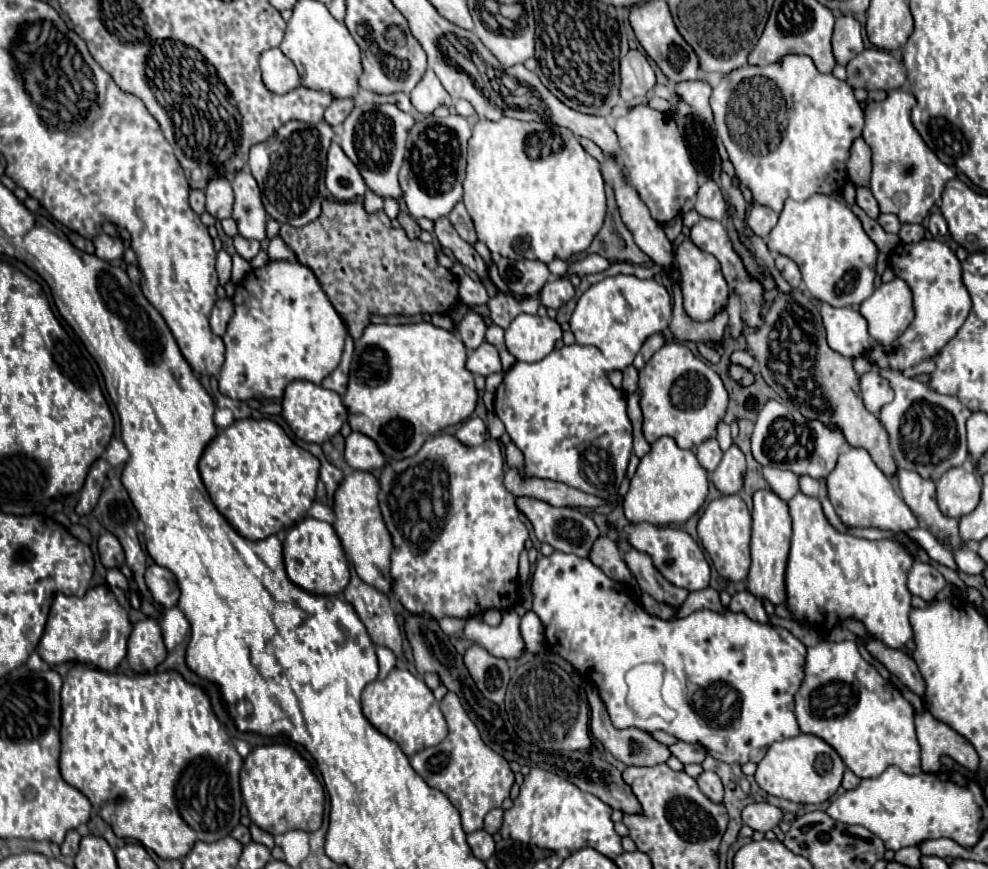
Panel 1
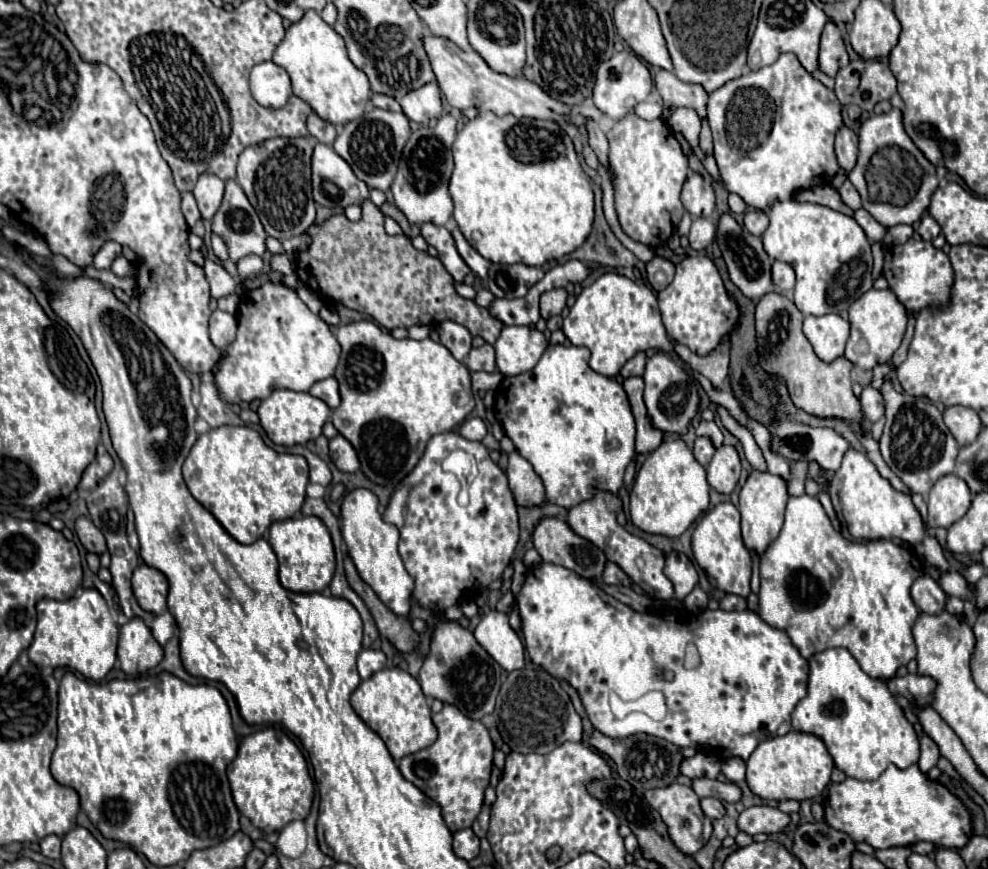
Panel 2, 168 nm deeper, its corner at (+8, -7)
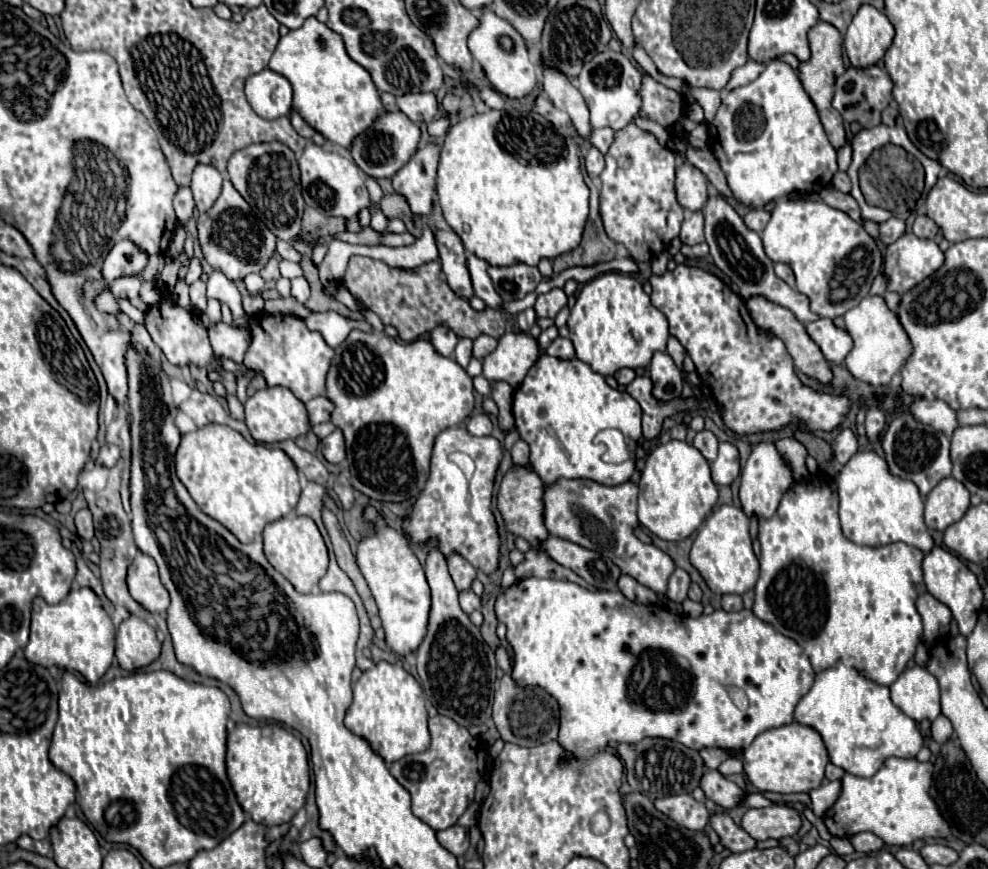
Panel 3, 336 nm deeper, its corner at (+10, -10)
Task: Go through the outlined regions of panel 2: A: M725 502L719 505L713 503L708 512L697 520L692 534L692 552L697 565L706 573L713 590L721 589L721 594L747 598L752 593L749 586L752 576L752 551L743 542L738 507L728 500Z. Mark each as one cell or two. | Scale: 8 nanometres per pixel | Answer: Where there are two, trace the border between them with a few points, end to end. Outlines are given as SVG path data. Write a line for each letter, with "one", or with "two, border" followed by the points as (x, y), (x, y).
A: one

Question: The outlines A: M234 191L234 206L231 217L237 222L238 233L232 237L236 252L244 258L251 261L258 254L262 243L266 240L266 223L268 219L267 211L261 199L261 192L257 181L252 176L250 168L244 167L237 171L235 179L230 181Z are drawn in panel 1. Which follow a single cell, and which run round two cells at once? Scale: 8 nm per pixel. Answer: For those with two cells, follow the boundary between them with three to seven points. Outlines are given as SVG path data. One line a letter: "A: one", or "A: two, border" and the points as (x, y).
A: two, border (237, 233), (248, 238), (254, 238), (261, 243)

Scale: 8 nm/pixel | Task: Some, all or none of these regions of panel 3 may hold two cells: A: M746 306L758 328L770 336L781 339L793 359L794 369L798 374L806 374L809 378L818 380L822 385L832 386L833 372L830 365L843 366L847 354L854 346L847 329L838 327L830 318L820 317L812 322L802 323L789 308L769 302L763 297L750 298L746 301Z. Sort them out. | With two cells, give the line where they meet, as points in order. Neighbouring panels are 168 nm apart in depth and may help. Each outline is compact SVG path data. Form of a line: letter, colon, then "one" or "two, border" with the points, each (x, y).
A: two, border (804, 323), (806, 333), (830, 364)

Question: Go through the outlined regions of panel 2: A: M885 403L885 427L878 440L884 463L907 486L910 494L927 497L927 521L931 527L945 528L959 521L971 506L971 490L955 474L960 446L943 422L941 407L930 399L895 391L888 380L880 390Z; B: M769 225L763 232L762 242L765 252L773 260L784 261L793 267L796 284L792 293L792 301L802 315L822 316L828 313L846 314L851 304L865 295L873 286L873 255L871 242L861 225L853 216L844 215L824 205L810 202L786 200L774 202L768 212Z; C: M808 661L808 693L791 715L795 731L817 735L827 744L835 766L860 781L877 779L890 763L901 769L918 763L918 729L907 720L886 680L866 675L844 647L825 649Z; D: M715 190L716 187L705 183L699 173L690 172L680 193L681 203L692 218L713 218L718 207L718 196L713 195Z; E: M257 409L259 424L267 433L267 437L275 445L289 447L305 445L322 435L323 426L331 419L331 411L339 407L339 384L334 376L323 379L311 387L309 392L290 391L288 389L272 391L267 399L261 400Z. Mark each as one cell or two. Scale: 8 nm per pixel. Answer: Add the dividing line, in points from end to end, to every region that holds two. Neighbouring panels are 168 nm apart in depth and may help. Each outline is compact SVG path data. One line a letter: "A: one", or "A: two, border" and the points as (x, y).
A: two, border (954, 473), (943, 474), (930, 487), (927, 496)
B: one
C: one
D: one
E: two, border (307, 392), (319, 398), (330, 411)

